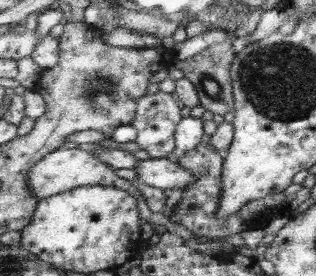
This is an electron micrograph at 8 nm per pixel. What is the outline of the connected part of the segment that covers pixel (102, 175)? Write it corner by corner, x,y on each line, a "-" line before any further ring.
61,148
53,154
49,154
47,158
41,160
39,164
29,174
29,187
33,190
33,195
37,199
45,199
51,196
59,195
63,192
70,192
75,188
89,187
90,185
113,186
121,188
127,194
131,194
133,198
143,199
142,195
134,187
133,183
119,178
115,174
115,169
107,164
101,163
96,152
85,152
79,148

